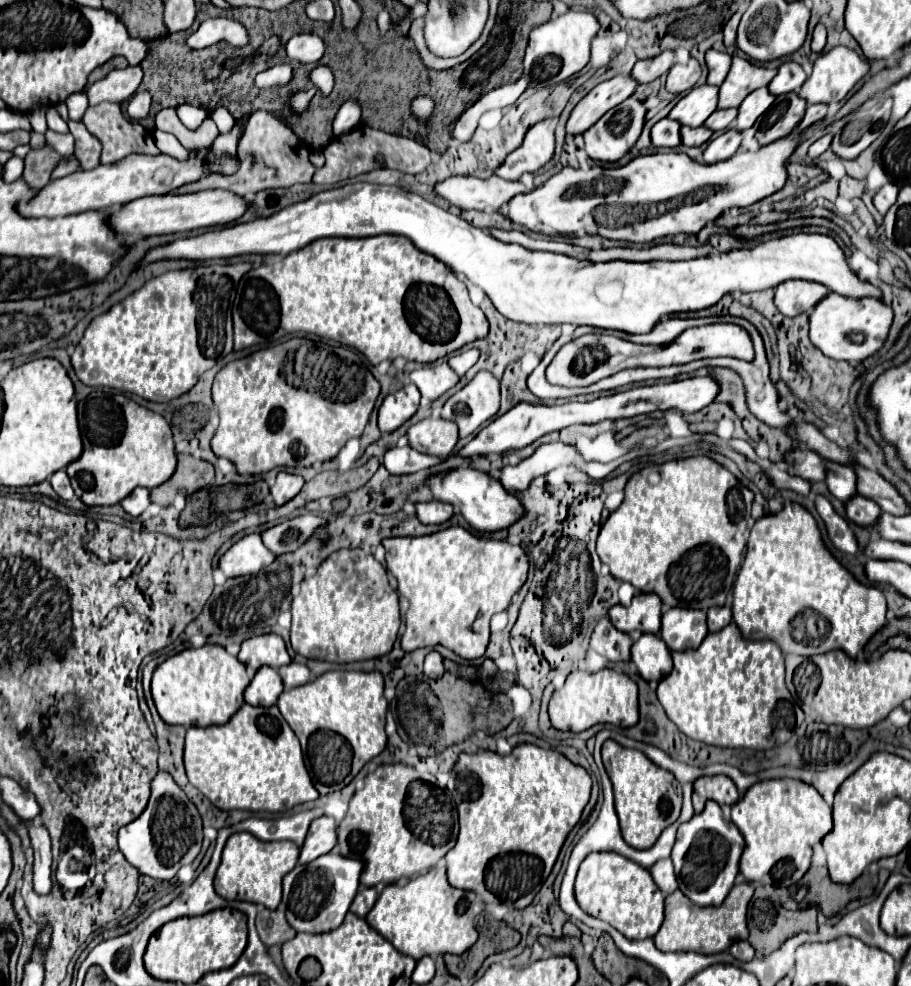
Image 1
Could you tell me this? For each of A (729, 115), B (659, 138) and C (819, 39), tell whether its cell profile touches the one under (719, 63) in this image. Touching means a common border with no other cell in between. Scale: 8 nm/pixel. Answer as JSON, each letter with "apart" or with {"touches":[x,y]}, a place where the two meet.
{"A":"apart","B":"apart","C":"apart"}

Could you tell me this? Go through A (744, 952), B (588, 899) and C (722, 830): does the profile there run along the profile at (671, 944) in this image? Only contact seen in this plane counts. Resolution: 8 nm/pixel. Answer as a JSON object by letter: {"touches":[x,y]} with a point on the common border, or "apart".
{"A":{"touches":[735,942]},"B":{"touches":[663,918]},"C":{"touches":[704,905]}}

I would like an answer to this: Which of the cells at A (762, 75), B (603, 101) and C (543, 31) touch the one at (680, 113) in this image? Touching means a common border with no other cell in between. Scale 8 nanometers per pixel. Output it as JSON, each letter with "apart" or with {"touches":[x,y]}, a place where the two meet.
{"A":{"touches":[718,97]},"B":"apart","C":"apart"}

